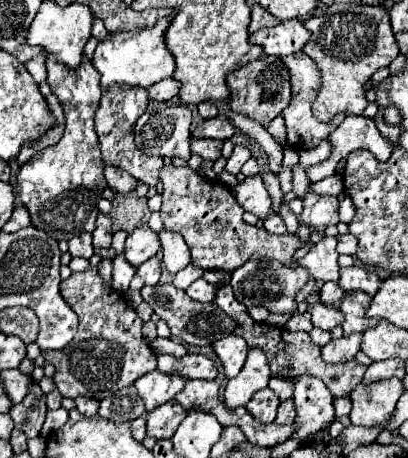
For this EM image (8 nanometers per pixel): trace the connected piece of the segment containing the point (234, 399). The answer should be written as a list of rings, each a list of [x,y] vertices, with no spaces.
[[[259,348],[249,350],[243,370],[235,378],[231,378],[225,388],[225,394],[223,394],[225,406],[229,406],[231,410],[239,408],[239,406],[247,406],[251,396],[257,390],[267,386],[269,378],[271,378],[271,374],[269,374],[269,366],[267,366],[267,358],[265,358],[263,350],[259,350]]]

